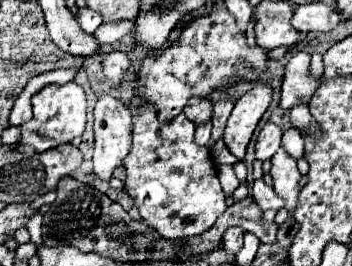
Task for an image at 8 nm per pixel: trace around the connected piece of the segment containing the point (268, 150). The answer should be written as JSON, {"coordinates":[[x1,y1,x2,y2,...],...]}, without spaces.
{"coordinates":[[268,122,260,130,260,136,256,142,256,160,260,160,260,162,270,160,274,156,274,152,280,148,280,140,282,140,282,130,276,124]]}

